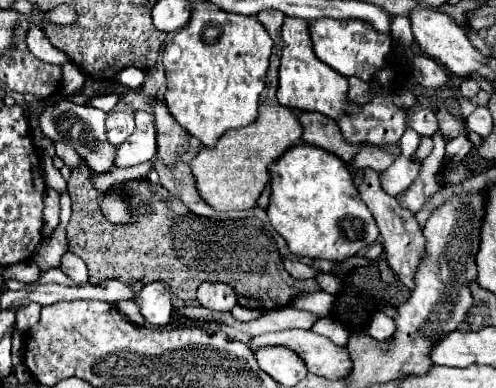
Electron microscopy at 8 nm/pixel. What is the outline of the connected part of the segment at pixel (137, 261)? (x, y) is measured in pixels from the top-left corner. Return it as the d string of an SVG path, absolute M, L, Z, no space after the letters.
M82 160L80 166L72 170L68 180L68 192L72 196L72 218L66 228L68 238L68 252L80 256L88 266L88 282L100 284L104 280L120 280L120 282L166 282L172 286L172 294L190 302L196 300L196 290L202 282L224 282L236 290L238 304L256 310L274 310L286 306L296 294L300 292L316 292L320 286L316 280L294 280L282 266L282 258L278 254L272 228L266 224L266 218L258 216L244 216L244 218L224 218L224 220L210 220L192 214L176 196L168 194L162 184L152 184L150 180L130 180L126 182L128 190L128 206L132 220L130 224L112 224L102 214L100 202L104 200L106 192L100 192L92 184L94 172Z

